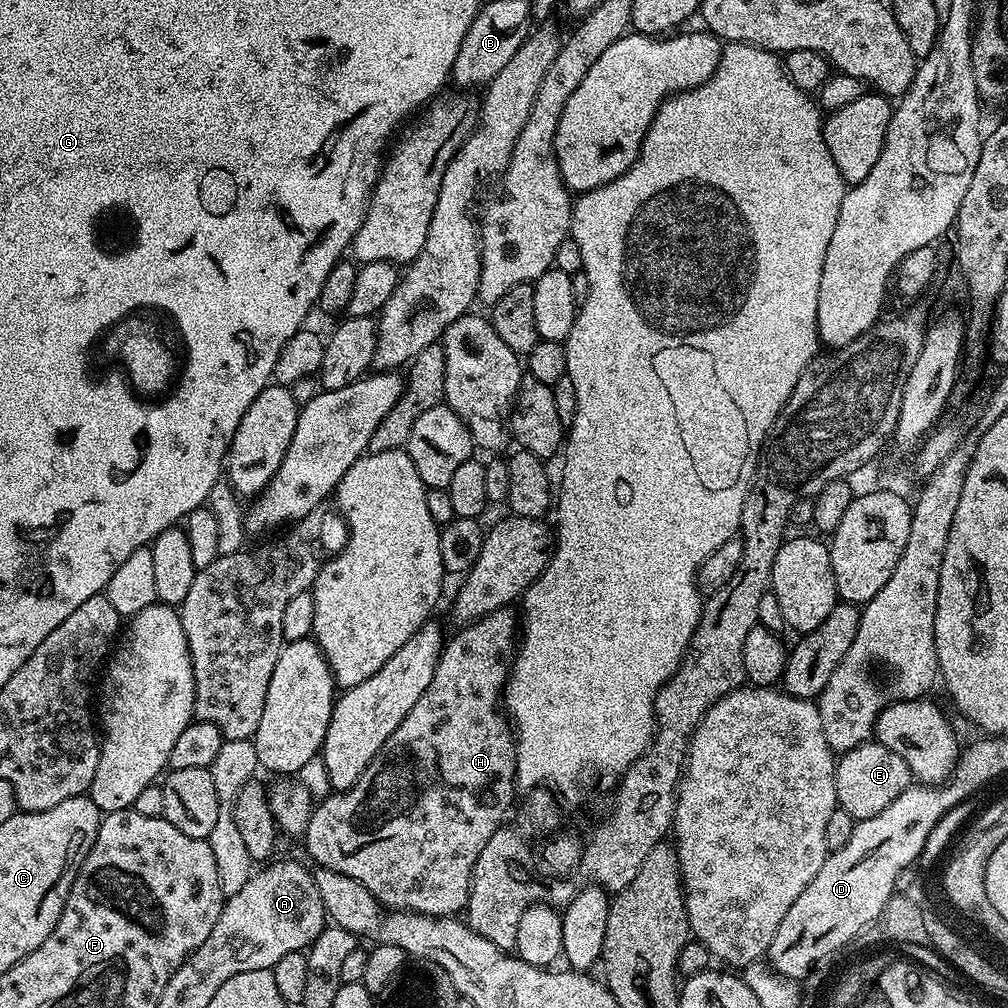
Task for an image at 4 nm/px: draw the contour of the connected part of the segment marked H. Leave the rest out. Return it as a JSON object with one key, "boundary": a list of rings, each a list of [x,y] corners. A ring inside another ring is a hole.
{"boundary":[[[511,607],[499,608],[493,612],[485,612],[481,620],[473,620],[465,623],[464,628],[456,637],[449,639],[444,645],[442,654],[438,658],[438,666],[434,670],[434,678],[430,678],[430,686],[426,686],[425,692],[422,694],[422,698],[418,698],[418,702],[414,702],[414,706],[410,710],[410,714],[406,714],[406,718],[402,718],[402,726],[398,726],[398,730],[394,730],[394,734],[390,734],[390,738],[386,738],[386,742],[382,746],[382,750],[374,758],[374,762],[370,762],[370,766],[366,766],[364,773],[358,778],[358,782],[354,782],[354,786],[343,790],[333,791],[333,796],[328,796],[324,801],[317,803],[312,810],[312,817],[304,835],[302,837],[302,843],[308,850],[309,854],[313,856],[317,861],[315,862],[319,867],[329,868],[334,870],[338,874],[346,874],[346,878],[354,878],[354,882],[362,882],[362,886],[366,886],[366,890],[370,890],[370,894],[376,901],[383,904],[385,909],[388,910],[403,910],[406,912],[415,912],[417,916],[450,916],[455,917],[457,914],[463,913],[468,906],[468,891],[470,890],[470,878],[474,874],[474,862],[478,862],[478,854],[482,854],[482,849],[486,847],[486,842],[490,842],[490,834],[494,834],[505,823],[504,815],[508,812],[508,803],[512,800],[512,795],[518,792],[518,785],[516,782],[516,737],[514,735],[514,729],[507,717],[502,714],[501,705],[498,701],[501,699],[504,684],[508,680],[508,673],[510,671],[510,665],[514,659],[514,649],[518,644],[518,616],[512,613]]]}

